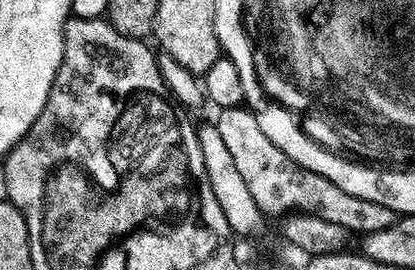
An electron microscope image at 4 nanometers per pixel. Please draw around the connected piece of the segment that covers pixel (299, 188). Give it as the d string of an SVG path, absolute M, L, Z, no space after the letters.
M248 106L223 107L216 114L215 126L219 129L223 142L227 144L227 149L231 149L231 157L235 161L243 181L247 181L247 189L251 189L251 197L255 201L258 211L266 216L278 215L278 217L284 216L286 213L318 215L327 221L335 221L335 225L343 225L350 229L362 227L362 232L365 233L387 229L392 225L395 213L391 209L387 209L387 205L375 205L371 201L359 201L359 197L351 197L351 193L343 193L343 189L339 189L339 185L331 185L331 181L327 181L327 177L319 177L319 173L311 173L307 169L295 165L295 161L291 161L291 157L287 157L287 153L283 153L283 149L278 149L263 134L263 129L259 129L257 116Z

